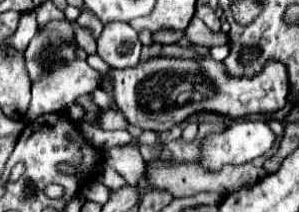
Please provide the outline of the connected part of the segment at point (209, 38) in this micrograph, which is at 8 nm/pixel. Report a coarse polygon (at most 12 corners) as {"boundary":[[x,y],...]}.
{"boundary":[[197,17],[184,31],[192,45],[208,48],[224,45],[215,34]]}

